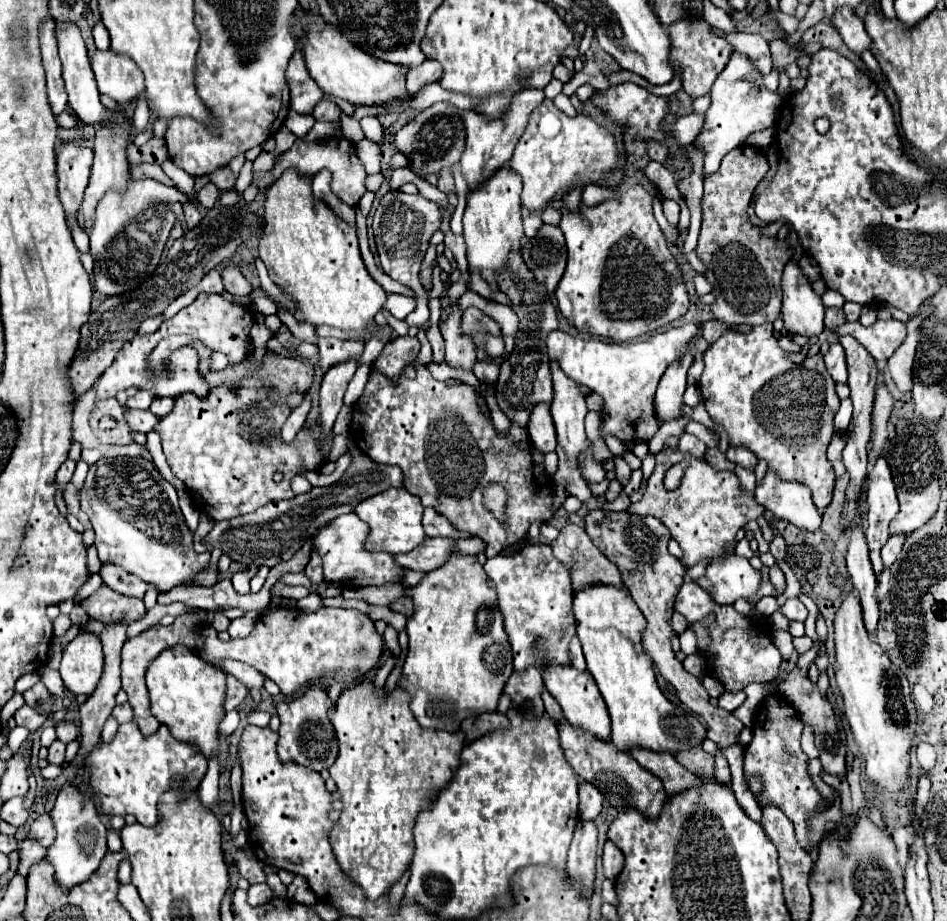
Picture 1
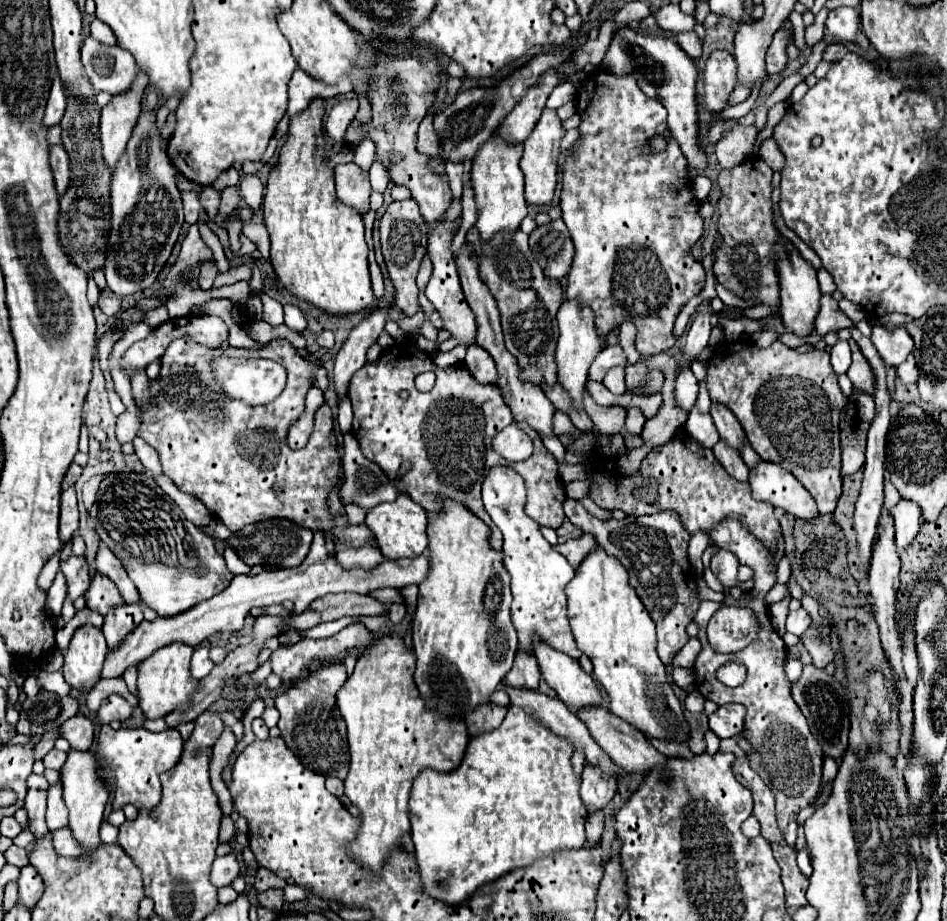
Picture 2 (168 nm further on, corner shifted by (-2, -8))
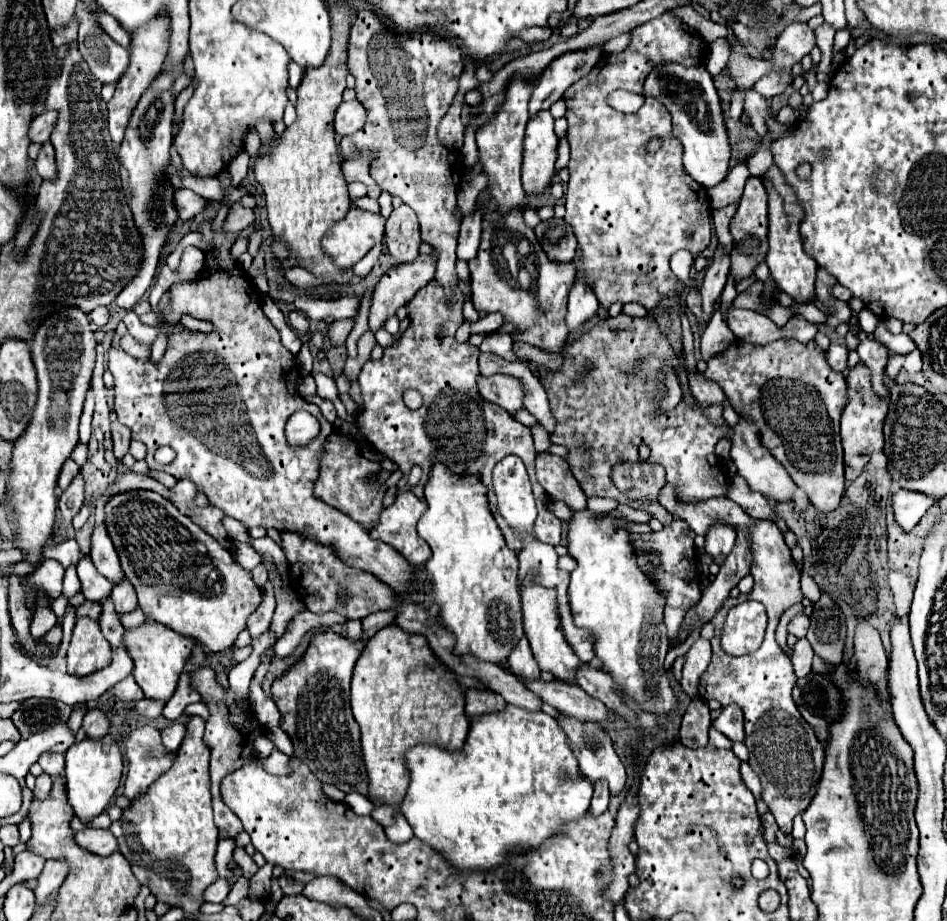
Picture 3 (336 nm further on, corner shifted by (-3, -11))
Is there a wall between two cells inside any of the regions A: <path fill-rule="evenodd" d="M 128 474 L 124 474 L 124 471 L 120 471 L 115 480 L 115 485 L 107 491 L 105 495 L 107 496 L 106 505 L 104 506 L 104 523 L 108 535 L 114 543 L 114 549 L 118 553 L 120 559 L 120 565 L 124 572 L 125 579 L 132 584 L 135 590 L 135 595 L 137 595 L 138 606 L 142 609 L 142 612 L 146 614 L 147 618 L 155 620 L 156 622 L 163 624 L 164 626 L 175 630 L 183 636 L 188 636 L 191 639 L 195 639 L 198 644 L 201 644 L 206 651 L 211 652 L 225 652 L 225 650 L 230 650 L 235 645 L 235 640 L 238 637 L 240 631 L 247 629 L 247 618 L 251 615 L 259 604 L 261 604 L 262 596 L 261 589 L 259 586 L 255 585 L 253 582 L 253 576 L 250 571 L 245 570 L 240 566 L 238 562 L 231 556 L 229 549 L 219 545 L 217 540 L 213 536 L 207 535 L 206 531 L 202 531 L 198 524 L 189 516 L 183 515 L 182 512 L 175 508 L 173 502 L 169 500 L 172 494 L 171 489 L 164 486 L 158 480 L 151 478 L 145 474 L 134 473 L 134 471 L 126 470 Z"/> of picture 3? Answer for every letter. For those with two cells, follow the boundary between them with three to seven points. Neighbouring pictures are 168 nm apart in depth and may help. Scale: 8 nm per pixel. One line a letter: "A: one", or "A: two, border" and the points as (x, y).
A: two, border (107, 496), (130, 489), (150, 489), (168, 499)

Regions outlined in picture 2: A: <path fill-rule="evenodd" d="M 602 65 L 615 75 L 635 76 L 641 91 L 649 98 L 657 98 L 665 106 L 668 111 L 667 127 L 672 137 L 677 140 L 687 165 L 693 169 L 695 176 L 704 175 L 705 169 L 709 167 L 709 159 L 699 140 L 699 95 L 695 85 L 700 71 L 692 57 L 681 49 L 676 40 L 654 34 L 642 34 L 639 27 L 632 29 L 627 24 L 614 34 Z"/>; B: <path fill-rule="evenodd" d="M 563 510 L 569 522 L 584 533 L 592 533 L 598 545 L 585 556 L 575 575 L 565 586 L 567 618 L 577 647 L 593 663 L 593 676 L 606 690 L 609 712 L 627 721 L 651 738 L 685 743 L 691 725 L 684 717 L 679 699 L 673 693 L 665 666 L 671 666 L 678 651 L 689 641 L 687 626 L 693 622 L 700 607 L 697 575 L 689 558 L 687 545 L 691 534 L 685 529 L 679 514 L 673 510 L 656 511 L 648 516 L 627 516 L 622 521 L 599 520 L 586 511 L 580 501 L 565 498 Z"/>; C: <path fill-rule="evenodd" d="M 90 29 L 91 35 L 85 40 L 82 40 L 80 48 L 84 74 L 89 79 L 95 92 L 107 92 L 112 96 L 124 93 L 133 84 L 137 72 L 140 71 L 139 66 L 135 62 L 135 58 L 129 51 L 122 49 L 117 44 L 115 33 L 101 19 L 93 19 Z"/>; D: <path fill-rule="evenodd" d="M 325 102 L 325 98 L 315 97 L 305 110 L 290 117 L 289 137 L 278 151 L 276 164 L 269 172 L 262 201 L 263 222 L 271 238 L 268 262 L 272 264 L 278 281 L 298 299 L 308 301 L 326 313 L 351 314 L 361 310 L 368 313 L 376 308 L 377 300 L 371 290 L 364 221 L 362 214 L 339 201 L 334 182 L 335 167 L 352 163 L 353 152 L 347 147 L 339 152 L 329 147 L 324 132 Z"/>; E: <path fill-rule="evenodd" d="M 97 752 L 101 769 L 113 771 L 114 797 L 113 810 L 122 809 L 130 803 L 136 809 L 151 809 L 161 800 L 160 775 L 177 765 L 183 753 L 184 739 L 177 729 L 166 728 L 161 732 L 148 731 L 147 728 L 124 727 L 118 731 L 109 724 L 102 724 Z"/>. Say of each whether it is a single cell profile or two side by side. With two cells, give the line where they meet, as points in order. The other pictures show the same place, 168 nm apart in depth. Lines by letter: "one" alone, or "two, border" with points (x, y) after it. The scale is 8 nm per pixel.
A: one
B: two, border (598, 545), (613, 555), (626, 570), (630, 584), (654, 623), (656, 651), (665, 665)
C: two, border (90, 36), (109, 45), (117, 44)
D: one
E: one

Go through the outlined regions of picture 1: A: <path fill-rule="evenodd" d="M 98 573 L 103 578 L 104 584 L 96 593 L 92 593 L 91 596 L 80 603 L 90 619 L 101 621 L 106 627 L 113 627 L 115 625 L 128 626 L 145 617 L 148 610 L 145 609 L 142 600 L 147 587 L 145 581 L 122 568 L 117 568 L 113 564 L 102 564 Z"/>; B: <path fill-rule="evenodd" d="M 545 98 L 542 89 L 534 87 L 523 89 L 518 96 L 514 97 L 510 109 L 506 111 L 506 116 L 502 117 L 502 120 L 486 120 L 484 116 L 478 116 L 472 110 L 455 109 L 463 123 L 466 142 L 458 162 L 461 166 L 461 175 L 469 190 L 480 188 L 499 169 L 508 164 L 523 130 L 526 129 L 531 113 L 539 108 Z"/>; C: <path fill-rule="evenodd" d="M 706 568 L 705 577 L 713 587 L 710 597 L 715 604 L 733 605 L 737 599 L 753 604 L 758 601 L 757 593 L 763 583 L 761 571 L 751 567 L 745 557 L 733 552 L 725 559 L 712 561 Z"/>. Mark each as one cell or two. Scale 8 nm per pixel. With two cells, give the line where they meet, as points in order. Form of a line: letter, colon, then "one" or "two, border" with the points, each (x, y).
A: two, border (104, 584), (121, 594), (141, 598)
B: one
C: one

